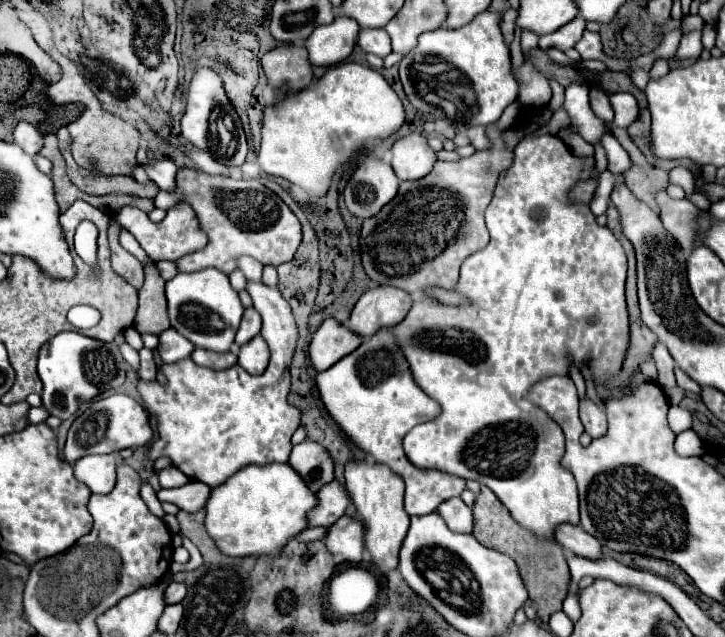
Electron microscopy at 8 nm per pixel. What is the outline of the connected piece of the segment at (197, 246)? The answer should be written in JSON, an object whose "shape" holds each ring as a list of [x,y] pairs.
{"shape":[[[177,203],[175,207],[171,207],[167,211],[167,217],[161,223],[153,223],[148,218],[148,215],[135,206],[125,206],[117,215],[115,219],[126,228],[139,241],[139,245],[145,249],[145,253],[157,263],[163,259],[175,261],[183,255],[201,251],[207,245],[207,235],[201,231],[199,221],[195,211],[189,207],[189,203]]]}

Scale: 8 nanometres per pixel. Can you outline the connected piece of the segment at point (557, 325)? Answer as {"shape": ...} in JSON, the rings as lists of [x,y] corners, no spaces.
{"shape":[[[555,135],[523,137],[519,141],[519,145],[515,147],[515,159],[513,159],[511,167],[499,175],[493,199],[485,211],[485,223],[487,223],[491,241],[483,251],[477,251],[475,255],[467,257],[461,265],[461,275],[459,275],[459,281],[453,291],[461,293],[467,299],[467,303],[465,305],[445,305],[445,303],[439,303],[433,295],[423,293],[413,299],[413,305],[411,305],[411,311],[407,313],[407,317],[399,325],[393,327],[393,335],[397,339],[397,345],[399,345],[405,361],[409,363],[409,369],[411,369],[415,383],[431,399],[435,399],[441,407],[441,413],[435,419],[415,425],[405,435],[403,451],[407,455],[407,459],[417,469],[437,469],[437,471],[443,471],[443,473],[449,473],[449,475],[455,475],[461,479],[475,479],[475,481],[487,485],[499,497],[499,501],[509,509],[511,517],[523,529],[527,529],[529,533],[533,533],[537,539],[543,539],[543,541],[551,541],[555,535],[555,529],[563,523],[579,525],[579,499],[577,499],[577,485],[575,485],[573,475],[559,465],[559,459],[563,455],[563,443],[565,443],[559,425],[553,423],[543,411],[529,407],[529,403],[523,401],[523,395],[539,379],[545,379],[551,375],[567,375],[567,359],[565,359],[567,353],[573,355],[577,367],[581,367],[583,361],[589,357],[591,369],[601,369],[603,379],[611,373],[617,373],[621,367],[625,349],[627,349],[627,341],[629,341],[629,319],[627,319],[627,307],[625,307],[625,273],[627,273],[625,251],[607,227],[599,227],[595,223],[595,215],[589,211],[589,207],[575,207],[575,203],[567,203],[567,191],[571,189],[571,183],[575,183],[575,179],[579,179],[579,175],[583,175],[583,171],[587,171],[587,167],[593,167],[593,163],[595,163],[593,157],[591,159],[575,157],[565,147],[565,143],[559,141],[559,137],[555,137]]]}

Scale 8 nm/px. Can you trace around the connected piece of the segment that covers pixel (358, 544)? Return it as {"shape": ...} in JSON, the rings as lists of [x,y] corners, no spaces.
{"shape":[[[343,515],[335,525],[329,527],[329,535],[325,537],[325,545],[333,557],[343,559],[345,563],[361,563],[361,555],[363,555],[363,525],[361,525],[361,521],[355,517]]]}

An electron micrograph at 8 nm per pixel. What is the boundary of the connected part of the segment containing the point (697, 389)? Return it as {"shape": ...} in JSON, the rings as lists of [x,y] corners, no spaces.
{"shape":[[[676,368],[675,369],[675,377],[678,386],[683,388],[686,391],[700,394],[701,392],[701,386],[697,384],[695,381],[693,381],[686,373],[684,373],[681,369]]]}

